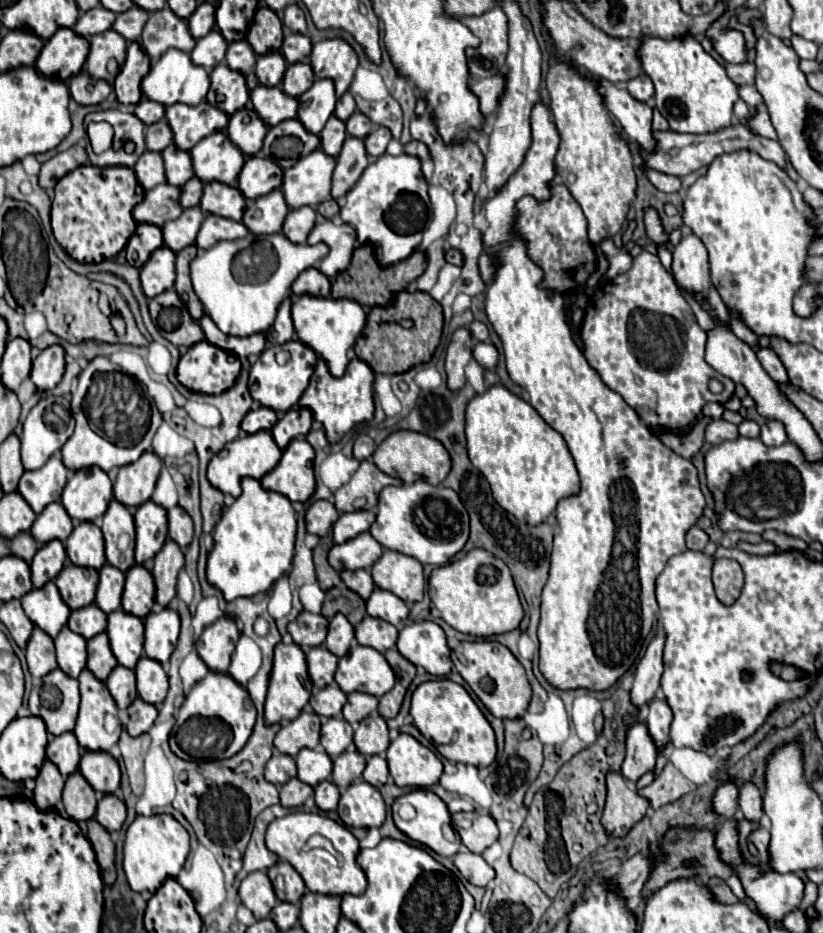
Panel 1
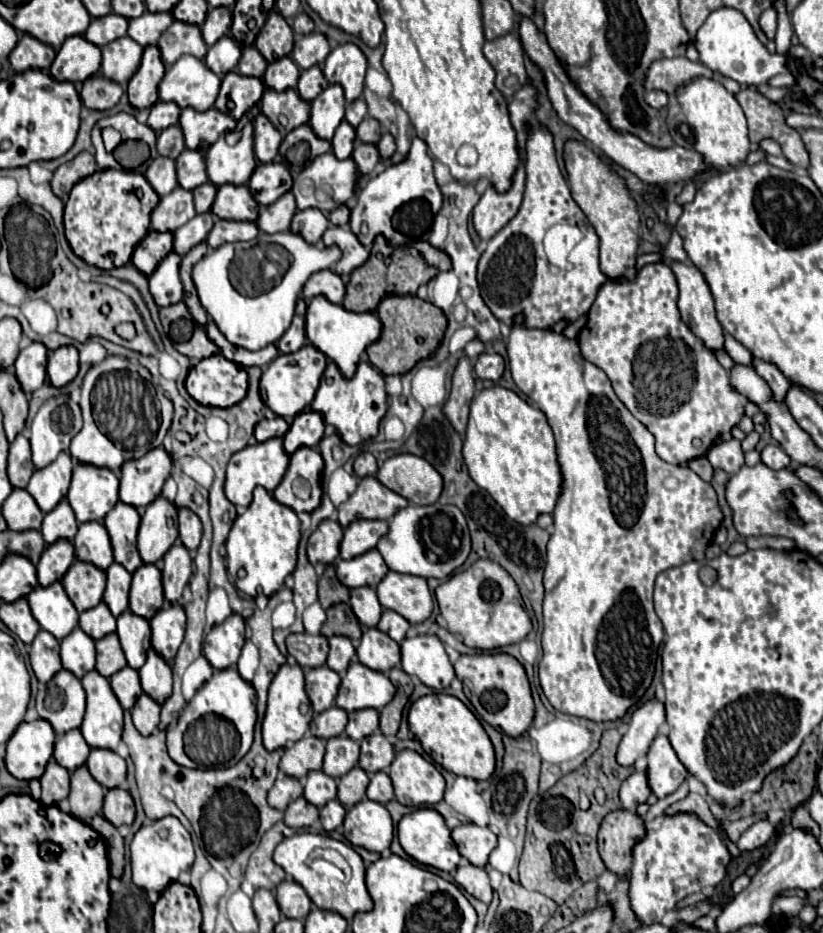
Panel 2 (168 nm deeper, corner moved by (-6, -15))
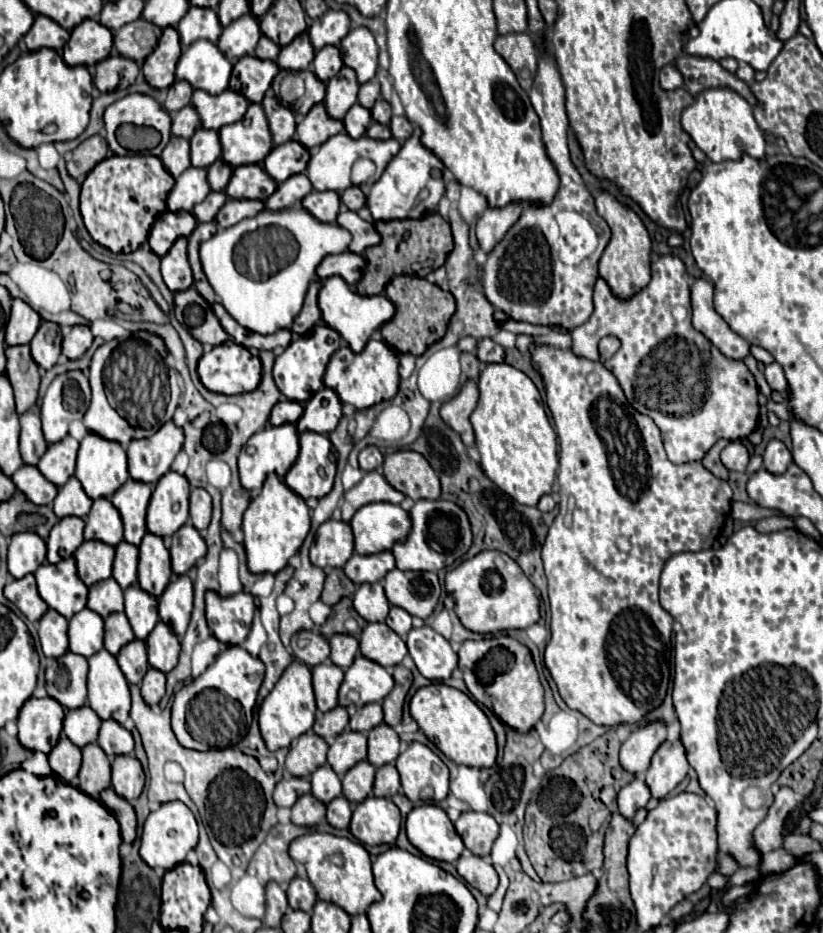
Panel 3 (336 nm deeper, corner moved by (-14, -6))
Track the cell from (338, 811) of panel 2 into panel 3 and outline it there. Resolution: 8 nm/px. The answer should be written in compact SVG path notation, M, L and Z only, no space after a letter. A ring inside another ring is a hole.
M345 796L335 798L329 806L327 806L327 822L333 828L347 828L351 822L351 804L347 802Z

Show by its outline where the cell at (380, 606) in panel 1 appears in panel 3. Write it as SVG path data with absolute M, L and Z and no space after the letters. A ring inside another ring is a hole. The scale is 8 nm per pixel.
M391 606L389 616L387 616L387 626L389 626L391 630L395 630L401 638L405 638L407 632L411 630L411 616L409 616L403 608Z

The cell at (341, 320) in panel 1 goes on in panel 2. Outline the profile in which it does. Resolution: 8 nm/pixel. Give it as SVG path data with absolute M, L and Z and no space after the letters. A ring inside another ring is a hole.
M317 295L307 305L305 333L307 333L309 343L313 347L317 347L319 351L323 351L323 355L327 355L327 359L331 359L339 367L339 371L345 379L351 379L357 371L357 363L359 363L361 353L375 339L379 339L381 323L375 313L353 313L353 311L347 311L341 305L333 305L325 297Z

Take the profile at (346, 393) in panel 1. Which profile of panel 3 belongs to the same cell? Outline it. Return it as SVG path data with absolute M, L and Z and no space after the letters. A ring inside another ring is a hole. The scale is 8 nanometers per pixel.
M369 340L359 354L355 354L349 346L341 346L331 356L323 380L325 386L339 394L341 402L349 402L355 408L369 408L381 400L391 400L399 388L399 352L383 340Z

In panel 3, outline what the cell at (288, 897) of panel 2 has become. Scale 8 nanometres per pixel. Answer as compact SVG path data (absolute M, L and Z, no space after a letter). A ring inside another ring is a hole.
M293 878L287 888L287 900L293 910L303 910L309 914L313 910L313 904L317 902L317 894L309 880Z

